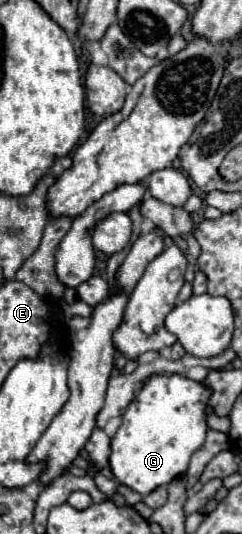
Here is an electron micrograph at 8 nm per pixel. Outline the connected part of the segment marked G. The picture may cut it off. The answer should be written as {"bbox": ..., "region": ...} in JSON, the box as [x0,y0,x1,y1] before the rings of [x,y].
{"bbox":[109,376,209,496],"region":[[[151,376],[127,406],[123,424],[111,438],[109,466],[113,476],[143,496],[183,476],[191,454],[205,442],[207,398],[209,390],[185,376]]]}

